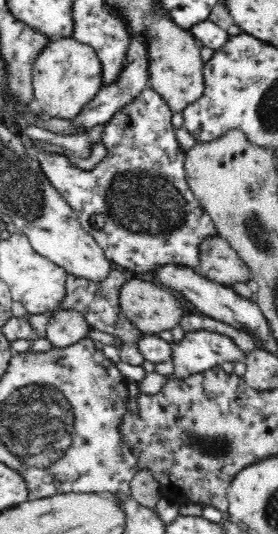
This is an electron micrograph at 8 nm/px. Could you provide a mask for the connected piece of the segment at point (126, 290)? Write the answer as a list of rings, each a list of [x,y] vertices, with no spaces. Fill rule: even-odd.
[[[129,275],[127,282],[120,288],[119,304],[126,319],[144,334],[157,335],[160,331],[170,330],[180,324],[185,315],[175,292],[144,277]]]

